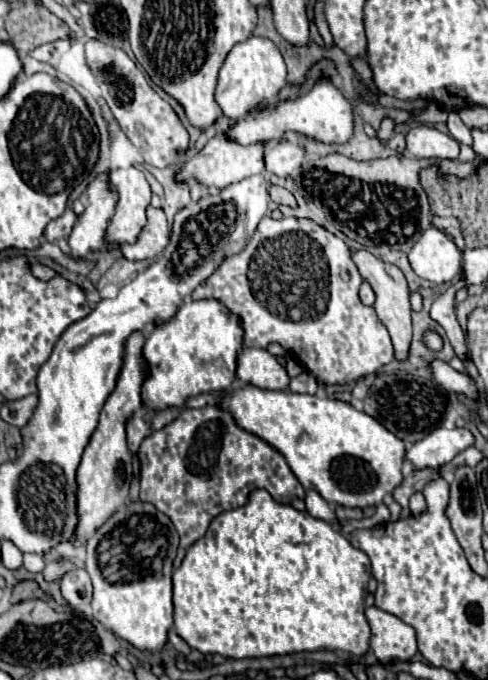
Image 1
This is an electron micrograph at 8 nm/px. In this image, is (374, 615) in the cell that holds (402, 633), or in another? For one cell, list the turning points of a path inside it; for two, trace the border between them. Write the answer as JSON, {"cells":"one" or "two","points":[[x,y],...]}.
{"cells":"one","points":[[384,617]]}

